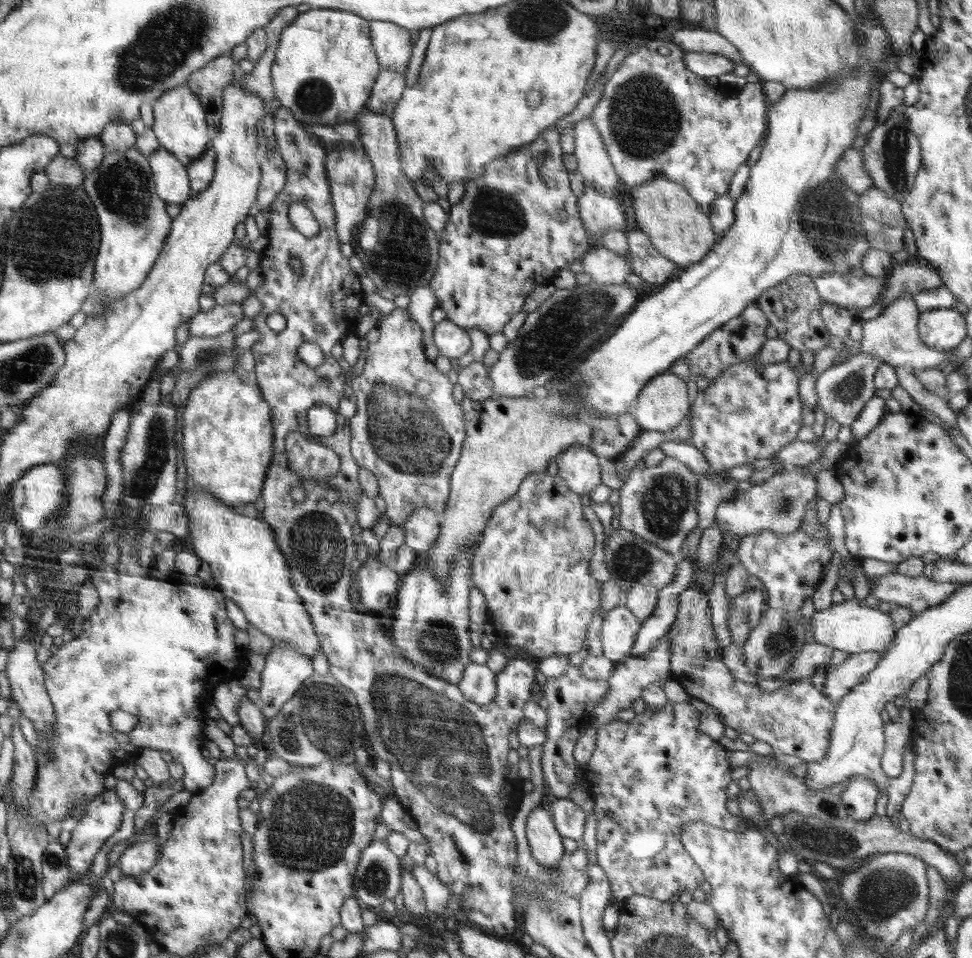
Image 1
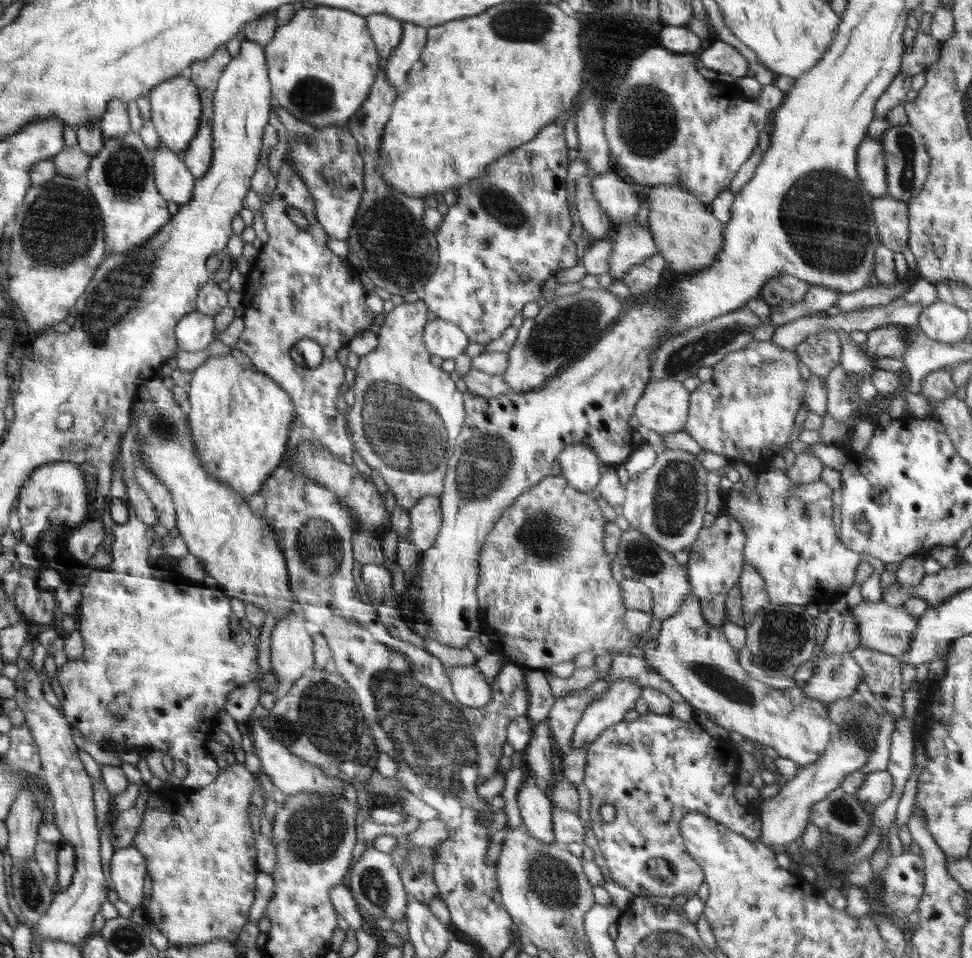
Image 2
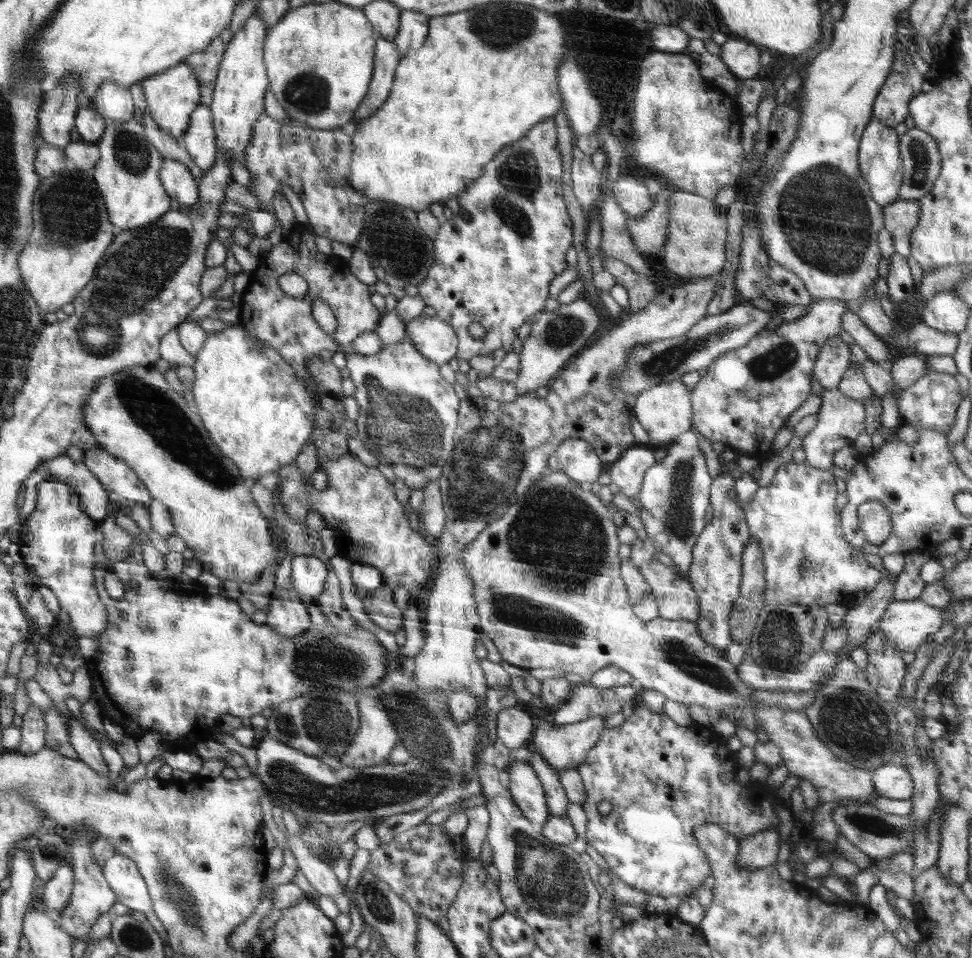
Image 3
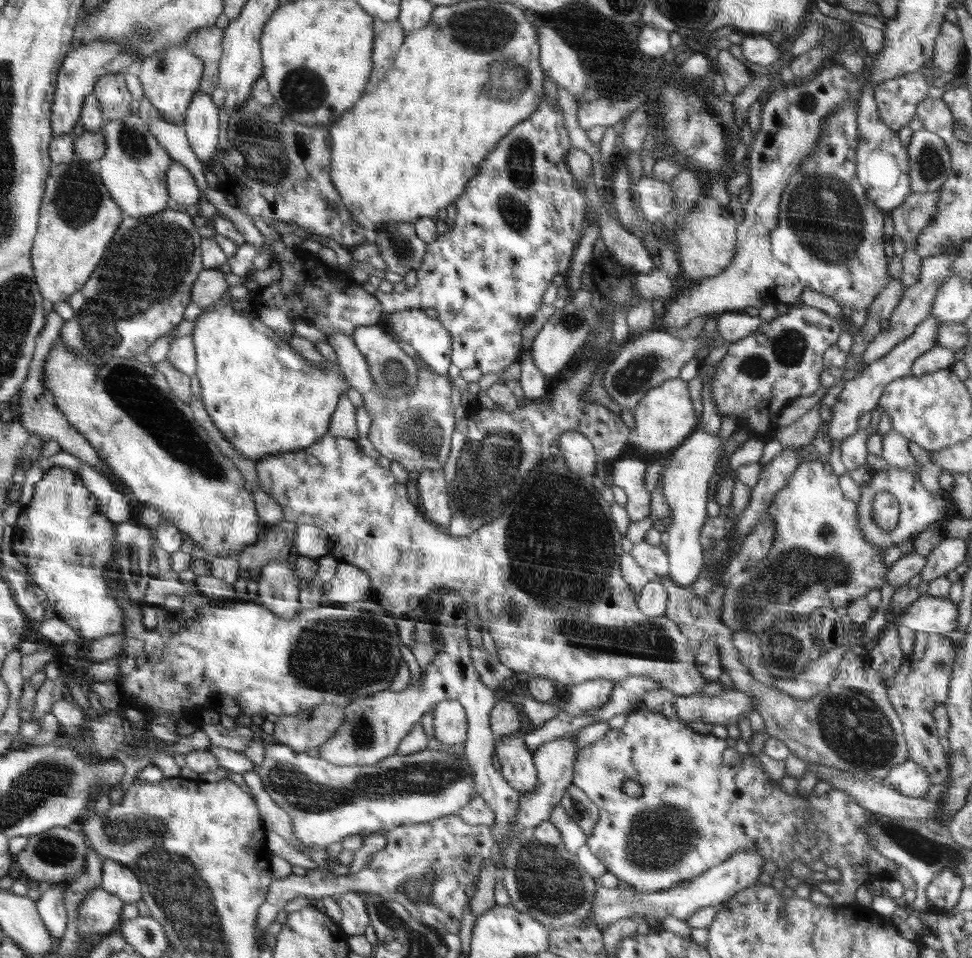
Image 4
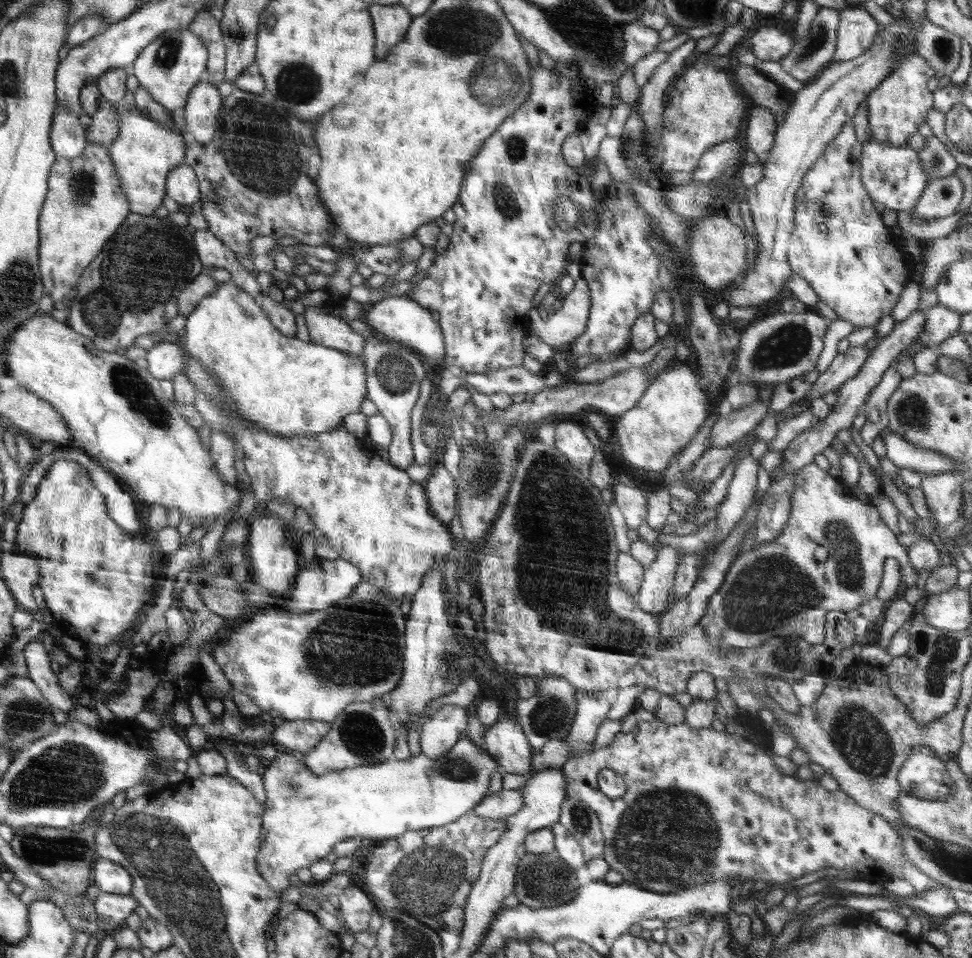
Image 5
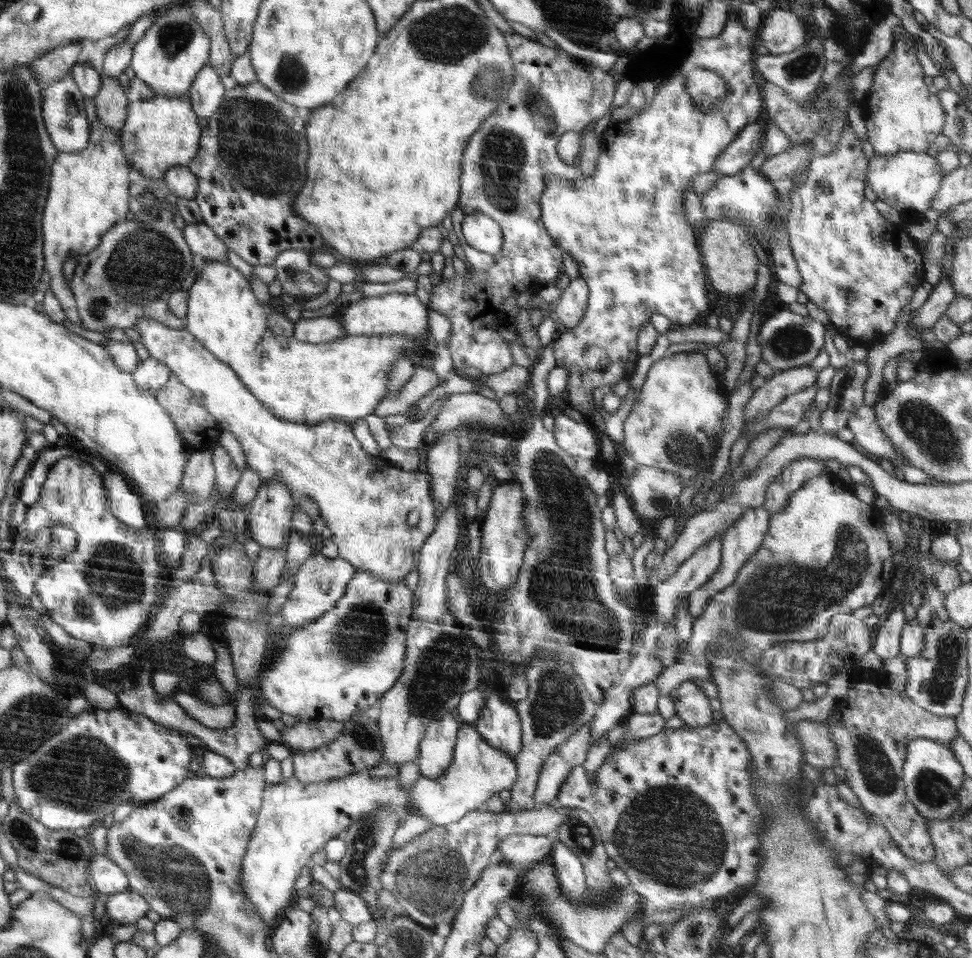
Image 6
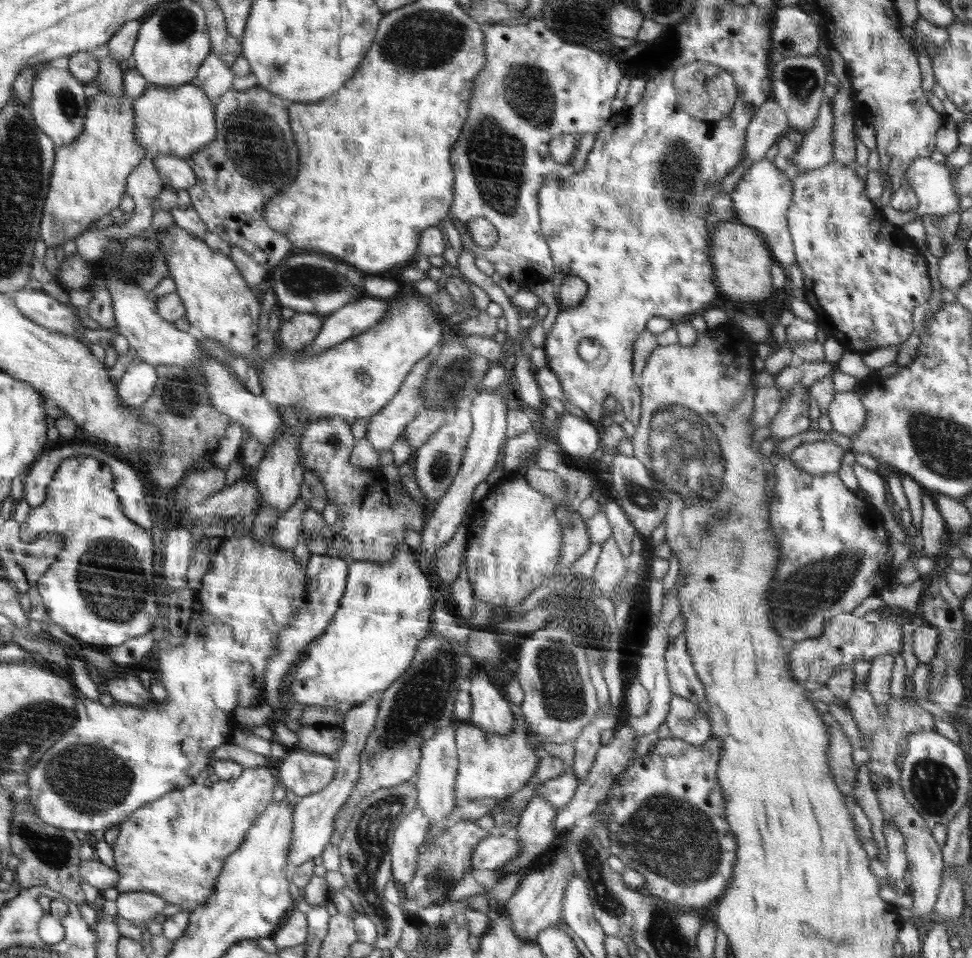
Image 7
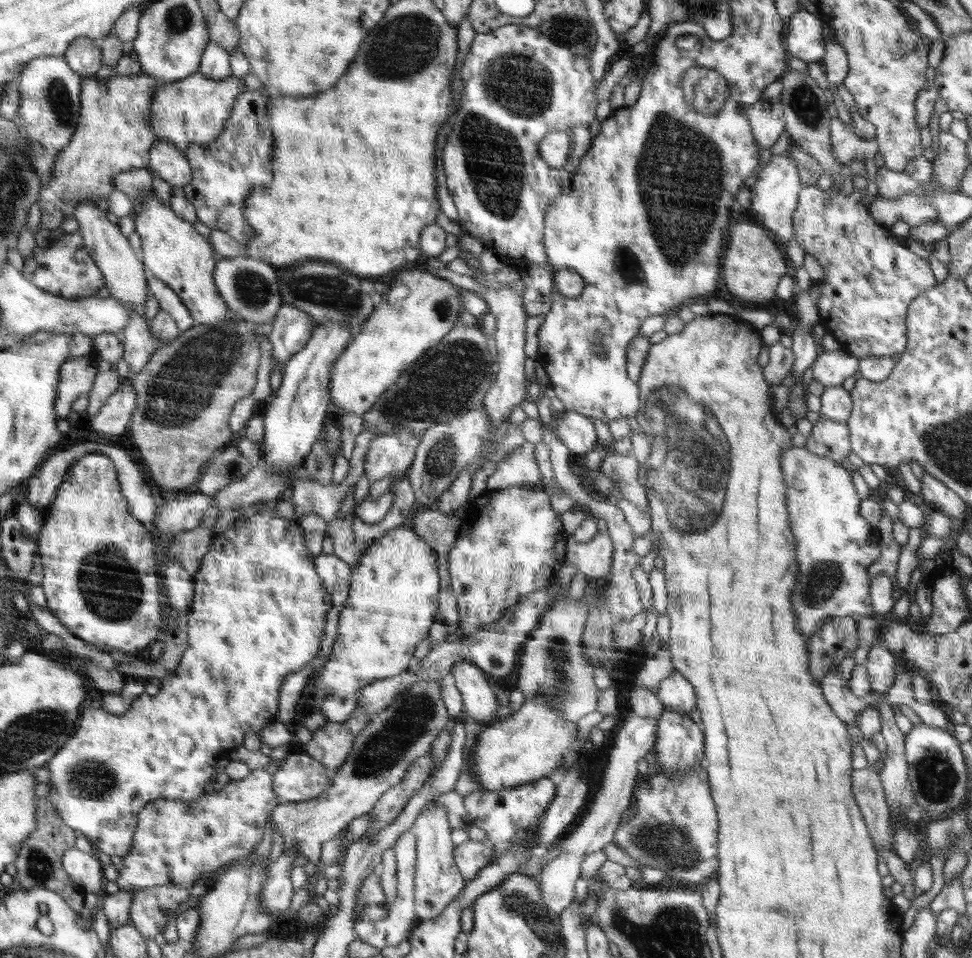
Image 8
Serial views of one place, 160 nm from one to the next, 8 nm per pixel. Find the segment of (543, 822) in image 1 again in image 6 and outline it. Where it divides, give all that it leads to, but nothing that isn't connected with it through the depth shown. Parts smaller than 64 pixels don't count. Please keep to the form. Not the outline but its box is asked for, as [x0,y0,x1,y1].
[474,692,522,757]

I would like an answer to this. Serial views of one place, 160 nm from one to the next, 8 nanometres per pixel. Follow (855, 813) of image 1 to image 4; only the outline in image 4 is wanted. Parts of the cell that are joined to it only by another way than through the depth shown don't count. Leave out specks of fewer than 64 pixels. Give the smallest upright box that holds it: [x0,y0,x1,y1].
[883,759,930,798]

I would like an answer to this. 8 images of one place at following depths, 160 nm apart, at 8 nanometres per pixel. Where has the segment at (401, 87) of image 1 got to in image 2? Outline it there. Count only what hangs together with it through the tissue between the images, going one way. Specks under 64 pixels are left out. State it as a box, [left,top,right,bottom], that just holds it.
[384,21,427,90]

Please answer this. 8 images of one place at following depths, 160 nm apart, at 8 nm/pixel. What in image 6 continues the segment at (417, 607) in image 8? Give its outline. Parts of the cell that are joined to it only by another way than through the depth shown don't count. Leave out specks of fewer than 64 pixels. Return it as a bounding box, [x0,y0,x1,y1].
[255,570,416,722]

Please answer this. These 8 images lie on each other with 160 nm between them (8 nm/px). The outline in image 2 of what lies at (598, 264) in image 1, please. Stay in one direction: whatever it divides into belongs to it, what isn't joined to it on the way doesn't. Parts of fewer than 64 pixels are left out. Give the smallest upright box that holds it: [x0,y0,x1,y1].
[608,221,658,282]

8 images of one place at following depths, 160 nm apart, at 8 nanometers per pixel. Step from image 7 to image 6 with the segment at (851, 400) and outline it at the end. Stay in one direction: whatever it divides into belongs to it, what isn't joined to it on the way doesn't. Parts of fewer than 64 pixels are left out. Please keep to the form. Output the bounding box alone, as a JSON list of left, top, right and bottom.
[846,406,908,465]

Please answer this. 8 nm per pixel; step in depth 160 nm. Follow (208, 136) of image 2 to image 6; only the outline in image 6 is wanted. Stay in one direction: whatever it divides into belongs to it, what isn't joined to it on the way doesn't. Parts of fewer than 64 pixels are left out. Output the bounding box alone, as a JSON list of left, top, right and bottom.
[187,64,225,131]

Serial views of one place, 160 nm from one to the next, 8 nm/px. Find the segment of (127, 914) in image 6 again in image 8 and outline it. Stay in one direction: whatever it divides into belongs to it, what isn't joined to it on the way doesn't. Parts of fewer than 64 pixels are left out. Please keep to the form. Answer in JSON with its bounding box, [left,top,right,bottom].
[129,885,191,938]

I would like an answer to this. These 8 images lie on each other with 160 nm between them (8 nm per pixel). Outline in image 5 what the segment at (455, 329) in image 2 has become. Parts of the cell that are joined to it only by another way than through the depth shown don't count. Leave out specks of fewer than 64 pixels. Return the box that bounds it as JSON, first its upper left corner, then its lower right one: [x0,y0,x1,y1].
[362,296,445,369]

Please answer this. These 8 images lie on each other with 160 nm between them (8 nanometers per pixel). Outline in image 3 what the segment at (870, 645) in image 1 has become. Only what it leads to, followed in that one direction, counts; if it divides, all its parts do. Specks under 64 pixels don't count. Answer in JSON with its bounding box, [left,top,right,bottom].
[878,599,943,652]

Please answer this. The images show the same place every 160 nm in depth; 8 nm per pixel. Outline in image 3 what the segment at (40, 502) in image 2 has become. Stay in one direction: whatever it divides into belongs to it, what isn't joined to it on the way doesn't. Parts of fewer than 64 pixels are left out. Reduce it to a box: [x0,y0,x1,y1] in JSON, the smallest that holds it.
[19,454,110,523]

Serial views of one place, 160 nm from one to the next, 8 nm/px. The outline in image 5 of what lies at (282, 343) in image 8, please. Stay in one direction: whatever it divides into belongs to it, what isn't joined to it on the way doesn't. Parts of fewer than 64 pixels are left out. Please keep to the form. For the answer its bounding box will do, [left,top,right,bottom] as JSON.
[305,306,365,357]

